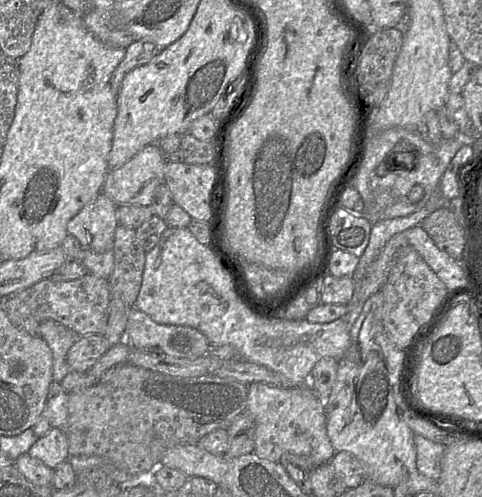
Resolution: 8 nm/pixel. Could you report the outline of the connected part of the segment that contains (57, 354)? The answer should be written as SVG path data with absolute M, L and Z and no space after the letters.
M46 319L38 322L37 335L48 345L53 356L52 378L61 382L72 369L67 363L67 352L79 337L65 325Z

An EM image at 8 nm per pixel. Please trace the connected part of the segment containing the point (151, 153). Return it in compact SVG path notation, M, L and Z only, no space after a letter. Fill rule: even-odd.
M149 144L136 153L124 165L116 169L109 169L101 193L116 205L149 206L153 202L154 192L158 185L164 182L167 155L157 146Z

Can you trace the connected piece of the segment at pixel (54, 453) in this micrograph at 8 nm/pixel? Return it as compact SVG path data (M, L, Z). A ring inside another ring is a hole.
M53 428L46 435L38 437L28 451L31 457L55 469L61 462L69 459L68 440L65 431Z

